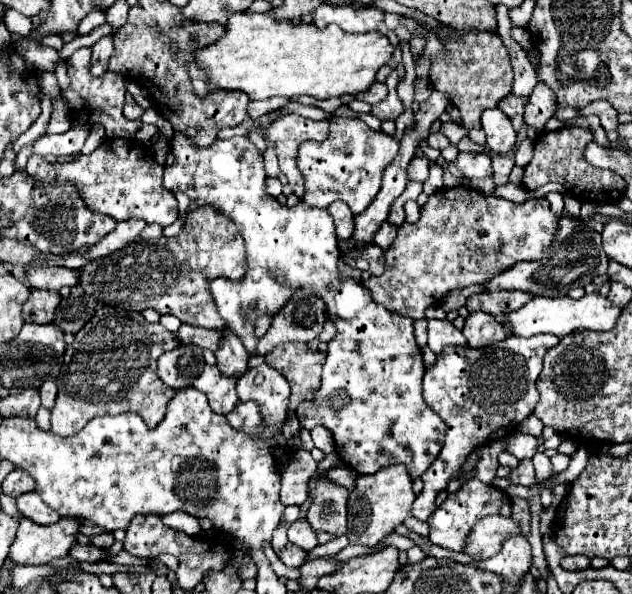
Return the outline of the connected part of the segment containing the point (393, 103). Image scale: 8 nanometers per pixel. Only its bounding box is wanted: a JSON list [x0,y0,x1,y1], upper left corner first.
[371,71,403,121]

